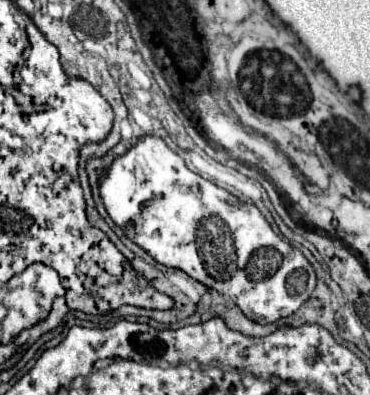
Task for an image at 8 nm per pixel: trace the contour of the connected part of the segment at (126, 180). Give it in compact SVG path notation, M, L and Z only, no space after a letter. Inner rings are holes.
M143 136L125 156L117 158L101 180L99 190L109 216L135 244L147 250L159 264L179 268L201 284L231 298L243 314L257 324L277 322L279 318L293 314L303 302L307 302L317 284L311 262L273 232L271 224L255 204L241 202L227 190L191 172L183 158L157 136Z

